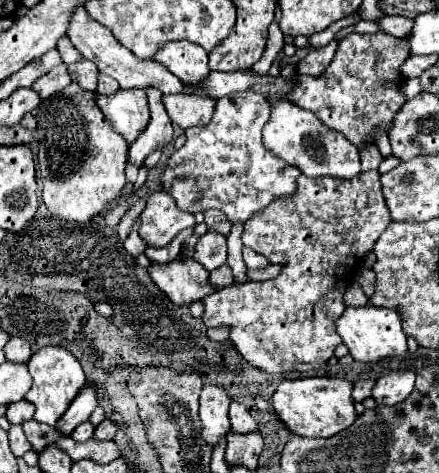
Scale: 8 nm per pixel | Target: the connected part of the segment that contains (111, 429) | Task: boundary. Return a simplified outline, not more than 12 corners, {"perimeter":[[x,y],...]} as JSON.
{"perimeter":[[105,419],[97,425],[95,439],[113,439],[117,423]]}

